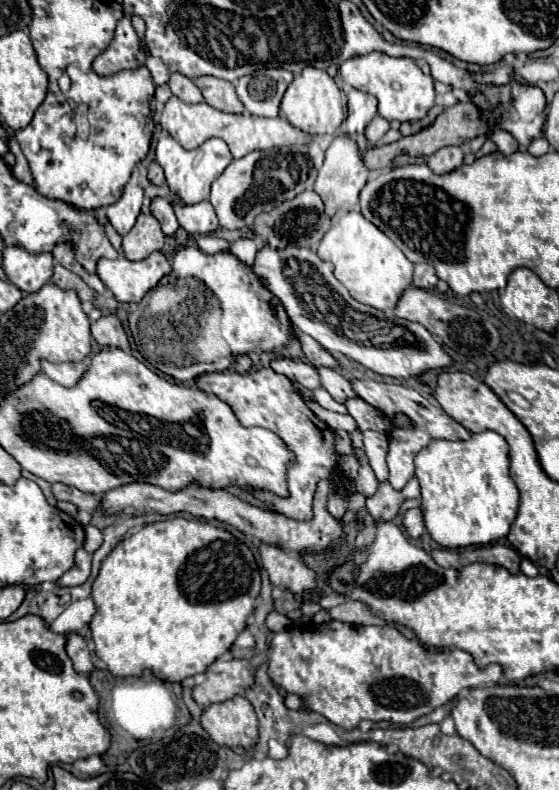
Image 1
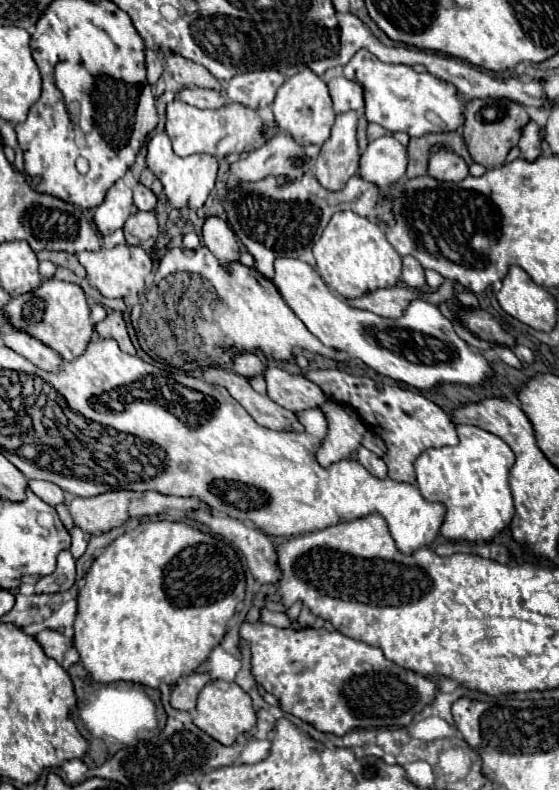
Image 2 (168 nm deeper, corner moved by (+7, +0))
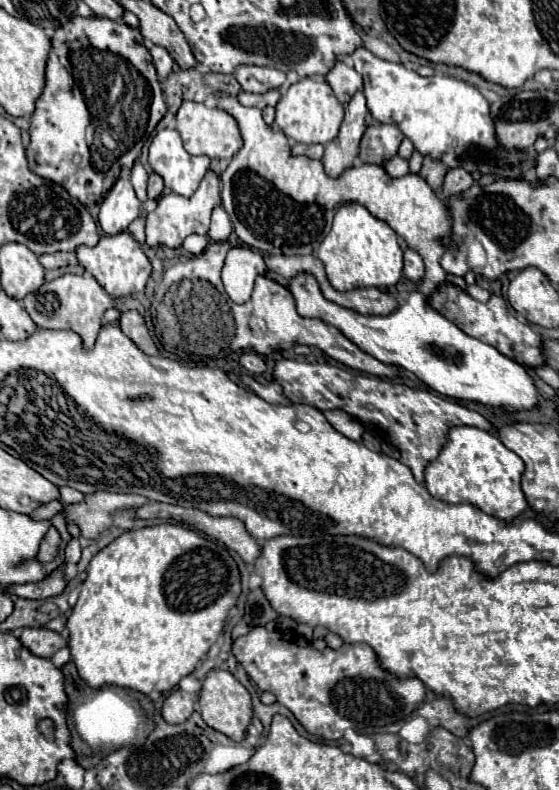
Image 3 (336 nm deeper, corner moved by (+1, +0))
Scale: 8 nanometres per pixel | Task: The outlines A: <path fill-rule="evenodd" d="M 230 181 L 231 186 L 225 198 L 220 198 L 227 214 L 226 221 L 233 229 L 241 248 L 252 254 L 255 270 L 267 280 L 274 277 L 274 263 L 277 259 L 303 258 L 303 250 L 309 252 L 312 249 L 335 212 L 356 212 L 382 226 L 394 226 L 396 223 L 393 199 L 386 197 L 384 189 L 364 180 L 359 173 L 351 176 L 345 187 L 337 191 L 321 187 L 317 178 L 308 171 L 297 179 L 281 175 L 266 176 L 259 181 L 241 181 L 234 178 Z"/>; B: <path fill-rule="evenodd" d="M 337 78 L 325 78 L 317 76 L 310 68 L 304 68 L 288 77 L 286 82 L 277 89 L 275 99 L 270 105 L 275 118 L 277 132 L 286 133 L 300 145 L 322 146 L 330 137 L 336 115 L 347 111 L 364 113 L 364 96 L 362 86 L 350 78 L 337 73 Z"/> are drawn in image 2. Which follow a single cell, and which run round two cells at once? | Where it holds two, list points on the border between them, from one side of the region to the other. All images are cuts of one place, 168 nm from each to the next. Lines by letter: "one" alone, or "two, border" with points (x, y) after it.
A: one
B: two, border (326, 80), (326, 88), (330, 95), (332, 110), (336, 114)

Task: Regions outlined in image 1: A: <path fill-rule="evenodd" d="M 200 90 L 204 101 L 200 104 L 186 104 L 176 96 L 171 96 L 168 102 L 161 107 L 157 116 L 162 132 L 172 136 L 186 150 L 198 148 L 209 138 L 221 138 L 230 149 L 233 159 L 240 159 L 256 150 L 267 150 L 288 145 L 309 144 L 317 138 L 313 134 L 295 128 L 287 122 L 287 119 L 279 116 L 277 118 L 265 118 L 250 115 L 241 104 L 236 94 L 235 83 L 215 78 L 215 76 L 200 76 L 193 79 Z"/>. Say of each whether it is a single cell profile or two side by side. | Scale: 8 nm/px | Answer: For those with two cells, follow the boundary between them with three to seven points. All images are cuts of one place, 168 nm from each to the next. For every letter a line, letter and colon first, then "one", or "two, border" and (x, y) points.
A: two, border (204, 101), (213, 107), (229, 113), (246, 113)

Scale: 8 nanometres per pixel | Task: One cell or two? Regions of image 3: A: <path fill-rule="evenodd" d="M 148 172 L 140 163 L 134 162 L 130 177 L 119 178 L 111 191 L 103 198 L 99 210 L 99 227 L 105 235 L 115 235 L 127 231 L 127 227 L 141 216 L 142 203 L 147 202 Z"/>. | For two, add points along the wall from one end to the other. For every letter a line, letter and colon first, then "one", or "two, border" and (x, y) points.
A: two, border (130, 177), (134, 193), (141, 203)

